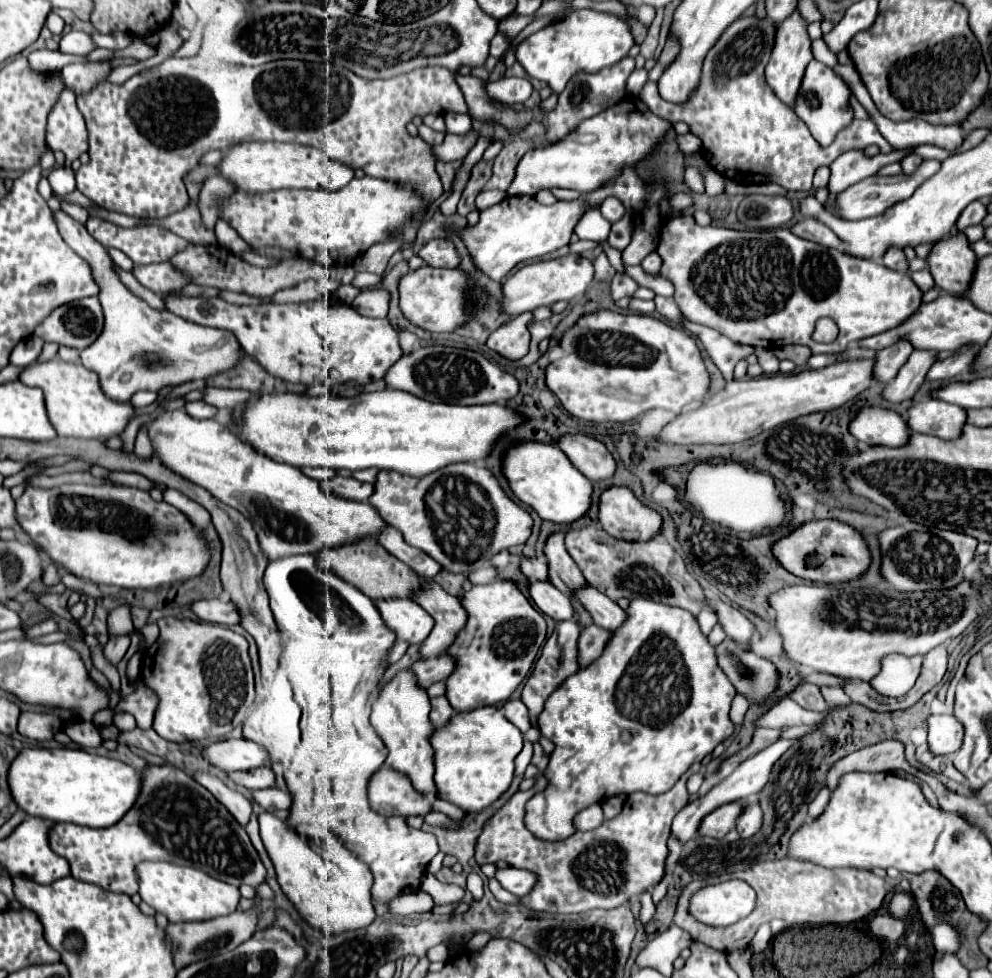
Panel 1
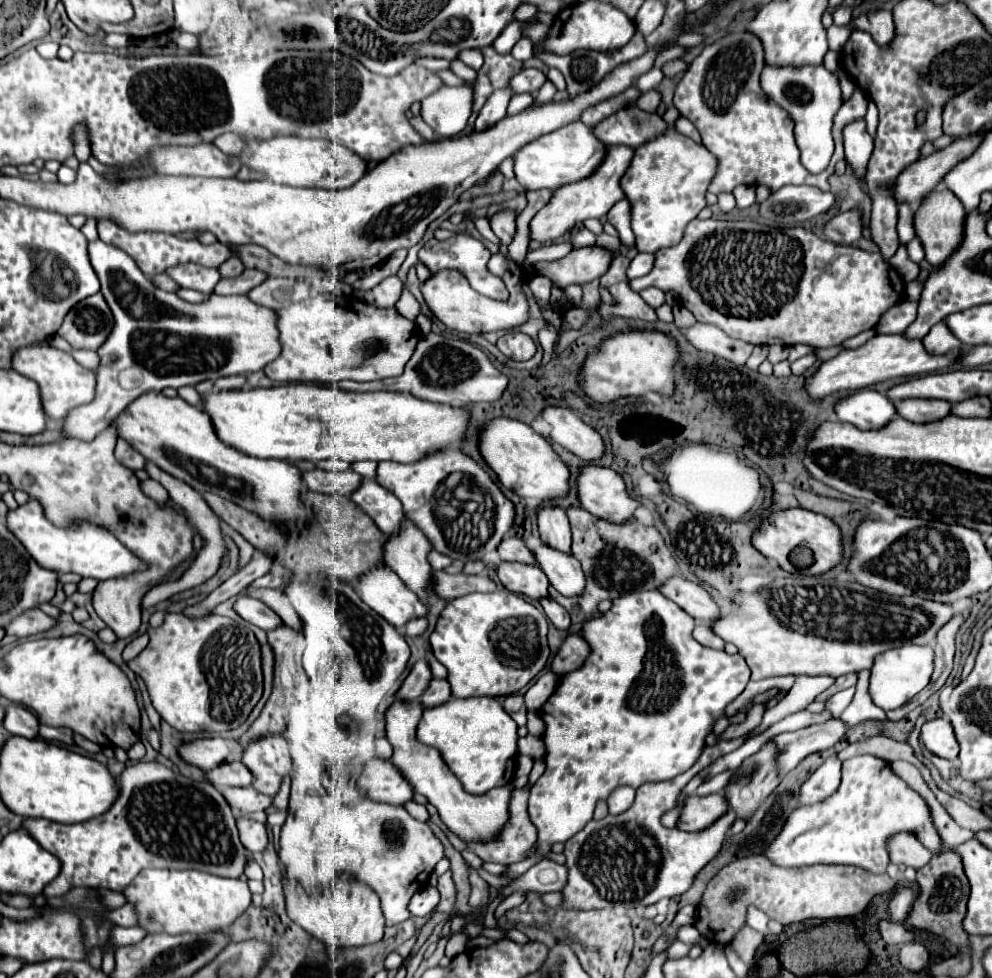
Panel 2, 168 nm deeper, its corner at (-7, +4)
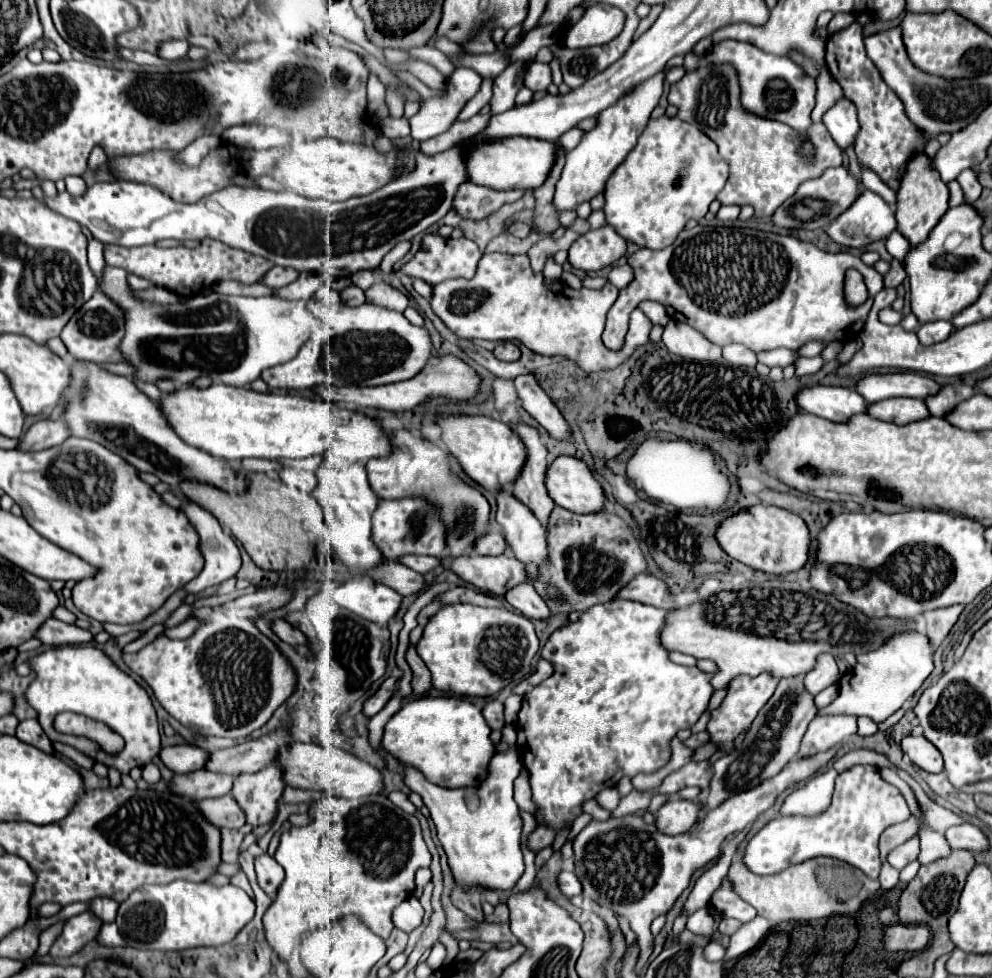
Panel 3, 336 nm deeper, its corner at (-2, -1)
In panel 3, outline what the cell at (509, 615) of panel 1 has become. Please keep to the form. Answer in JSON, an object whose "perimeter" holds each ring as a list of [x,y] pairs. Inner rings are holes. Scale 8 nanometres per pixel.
{"perimeter":[[[471,604],[443,606],[435,616],[431,616],[421,640],[417,642],[417,654],[431,672],[433,690],[451,696],[491,696],[509,684],[517,684],[529,676],[537,650],[539,640],[529,618],[513,614],[507,608],[481,608]]]}

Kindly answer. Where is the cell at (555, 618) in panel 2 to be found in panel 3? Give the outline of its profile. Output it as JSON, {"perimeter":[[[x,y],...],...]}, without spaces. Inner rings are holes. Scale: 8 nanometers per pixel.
{"perimeter":[[[529,582],[513,586],[505,594],[505,600],[513,608],[517,608],[519,612],[523,612],[527,618],[547,618],[549,616],[547,602],[537,594],[537,590]]]}

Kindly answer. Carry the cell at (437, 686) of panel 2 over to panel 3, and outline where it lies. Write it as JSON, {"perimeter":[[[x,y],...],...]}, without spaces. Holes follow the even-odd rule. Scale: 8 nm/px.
{"perimeter":[[[409,644],[407,652],[405,652],[405,660],[407,660],[407,664],[409,664],[411,672],[413,672],[413,680],[411,680],[413,694],[415,694],[415,696],[421,696],[421,694],[429,692],[429,688],[431,688],[429,670],[425,670],[425,664],[423,664],[423,660],[417,656],[413,644]]]}

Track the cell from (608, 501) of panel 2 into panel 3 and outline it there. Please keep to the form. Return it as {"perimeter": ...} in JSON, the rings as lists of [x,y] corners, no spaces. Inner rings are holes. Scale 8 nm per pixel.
{"perimeter":[[[559,456],[547,466],[545,488],[557,506],[577,514],[597,512],[605,502],[603,488],[587,464],[571,456]]]}

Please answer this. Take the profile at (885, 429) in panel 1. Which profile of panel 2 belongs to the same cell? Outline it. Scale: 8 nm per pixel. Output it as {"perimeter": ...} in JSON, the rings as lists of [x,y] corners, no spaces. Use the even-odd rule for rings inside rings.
{"perimeter":[[[858,391],[846,399],[840,399],[836,405],[836,417],[840,423],[850,423],[858,429],[882,429],[896,417],[894,403],[874,391]]]}

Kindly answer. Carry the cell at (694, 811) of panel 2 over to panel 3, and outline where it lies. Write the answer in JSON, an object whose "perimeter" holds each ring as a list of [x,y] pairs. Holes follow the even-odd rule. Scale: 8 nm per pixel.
{"perimeter":[[[671,798],[655,812],[655,828],[667,836],[685,834],[689,832],[689,828],[697,824],[699,812],[701,812],[699,802]]]}

